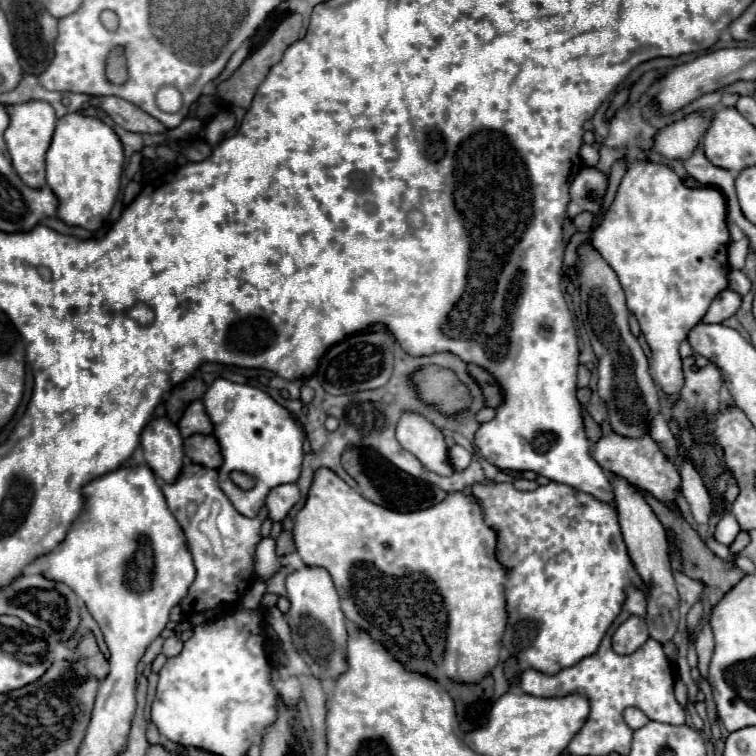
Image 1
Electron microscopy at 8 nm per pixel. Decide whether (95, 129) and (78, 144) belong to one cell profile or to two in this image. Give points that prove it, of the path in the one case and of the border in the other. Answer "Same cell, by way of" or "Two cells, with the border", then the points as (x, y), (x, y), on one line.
Same cell, by way of (88, 139)

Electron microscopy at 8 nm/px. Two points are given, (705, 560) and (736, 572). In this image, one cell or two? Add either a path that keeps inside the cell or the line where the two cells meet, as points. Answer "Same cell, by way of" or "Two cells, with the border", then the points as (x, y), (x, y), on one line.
Same cell, by way of (719, 574)

